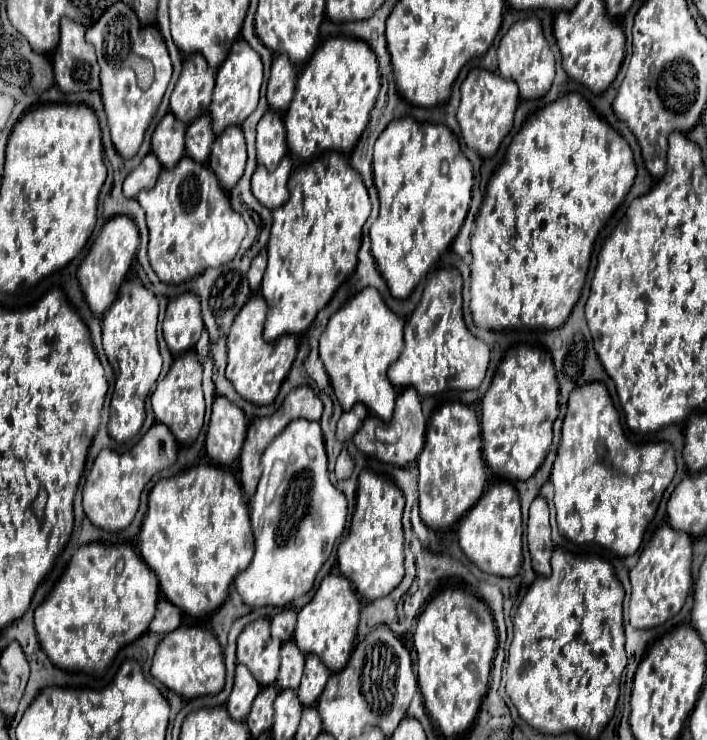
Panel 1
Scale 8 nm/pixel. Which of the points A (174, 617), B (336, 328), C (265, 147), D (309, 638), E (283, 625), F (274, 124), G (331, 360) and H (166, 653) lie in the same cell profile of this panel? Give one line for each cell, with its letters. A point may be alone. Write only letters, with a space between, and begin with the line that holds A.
A
B G
C F
D
E
H

